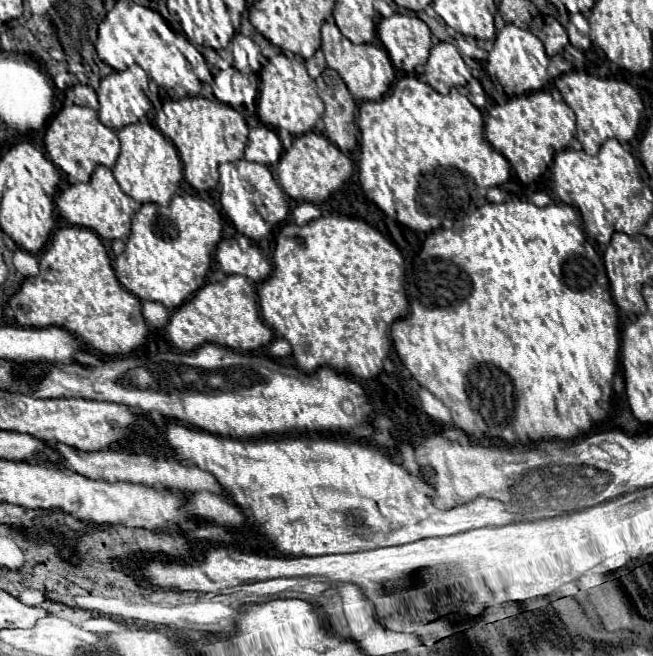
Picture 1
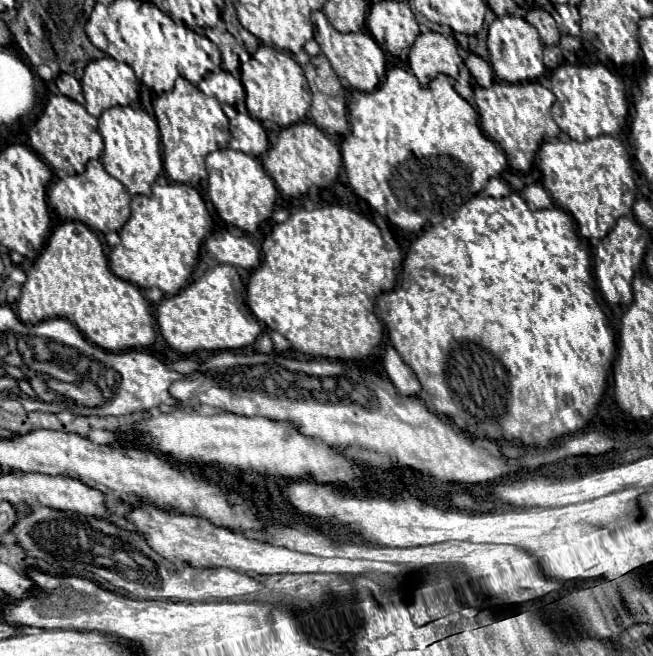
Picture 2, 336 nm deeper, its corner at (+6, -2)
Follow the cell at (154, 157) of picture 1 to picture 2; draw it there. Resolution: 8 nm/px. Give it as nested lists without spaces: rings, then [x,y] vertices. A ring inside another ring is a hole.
[[[112,107],[102,113],[100,135],[104,137],[104,153],[100,157],[104,169],[118,179],[130,195],[150,195],[150,187],[162,173],[162,153],[160,153],[160,131],[158,123],[146,113],[132,107]]]

